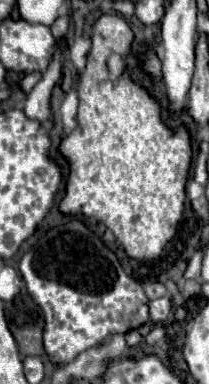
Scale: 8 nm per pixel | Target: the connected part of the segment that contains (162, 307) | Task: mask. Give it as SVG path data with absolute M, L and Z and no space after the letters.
M168 296L152 300L150 302L150 318L146 320L146 324L142 324L142 328L138 328L142 332L142 336L146 336L156 324L164 322L170 316L170 310L172 310L172 302Z

